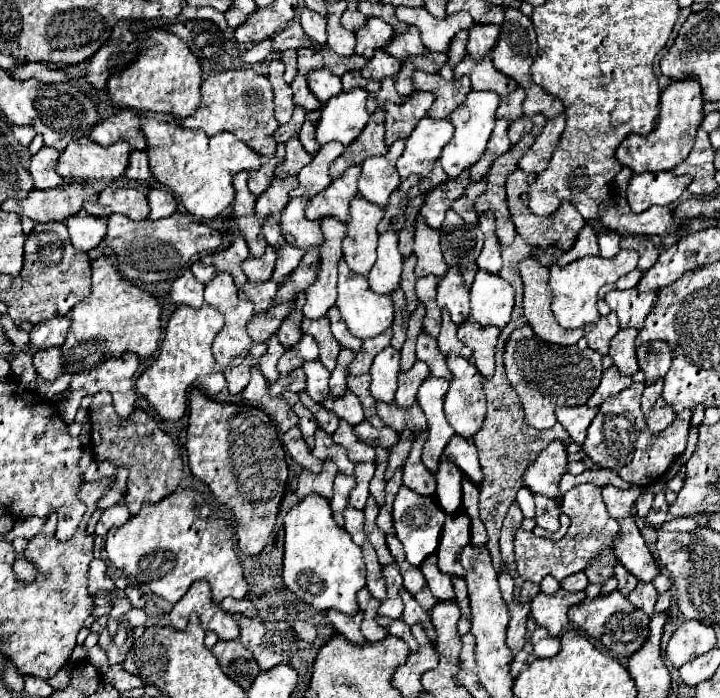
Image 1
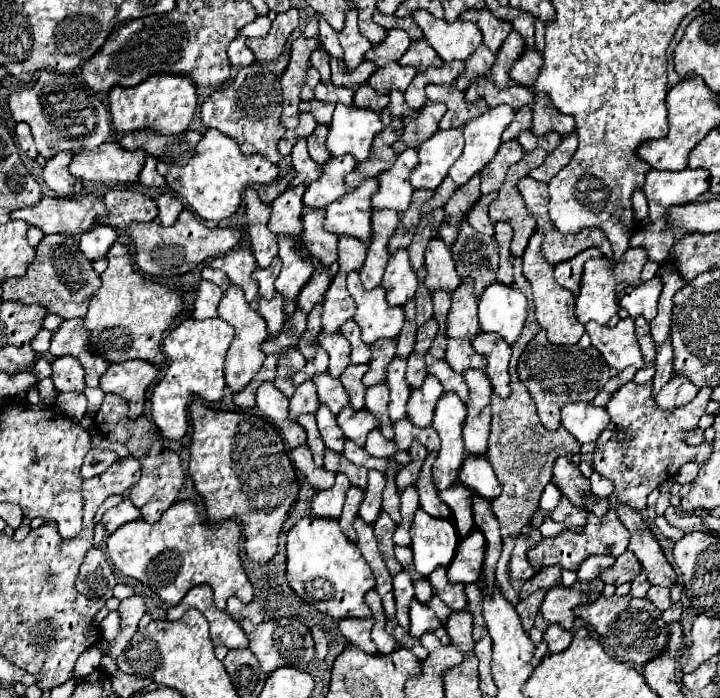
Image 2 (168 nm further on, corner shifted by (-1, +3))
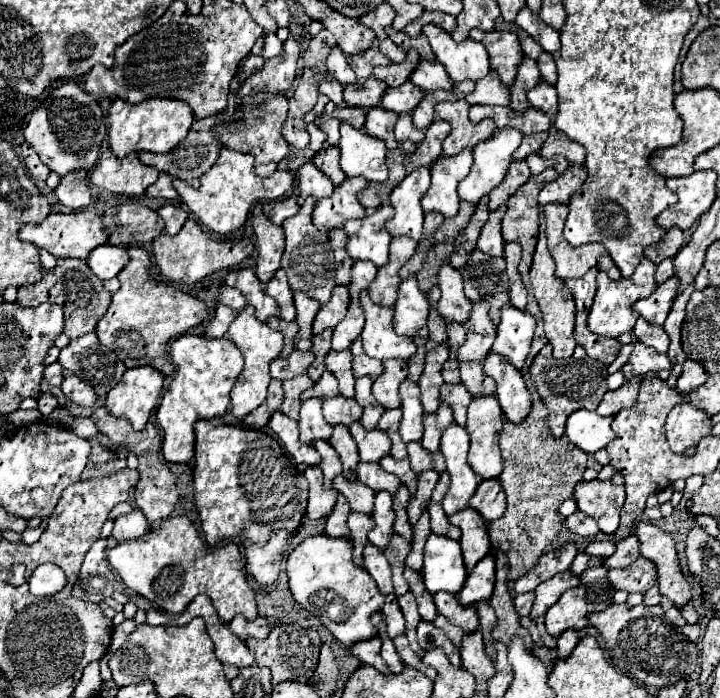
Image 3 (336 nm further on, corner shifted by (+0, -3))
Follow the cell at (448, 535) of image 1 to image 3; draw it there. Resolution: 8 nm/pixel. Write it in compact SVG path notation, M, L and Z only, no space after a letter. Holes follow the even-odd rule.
M486 555L486 559L480 559L474 569L468 571L466 583L458 593L458 601L462 605L474 605L478 599L490 599L494 589L494 557Z

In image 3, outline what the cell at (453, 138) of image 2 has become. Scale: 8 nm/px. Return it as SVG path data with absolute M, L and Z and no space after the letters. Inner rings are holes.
M460 151L452 157L442 155L432 167L432 183L430 189L422 197L424 211L438 211L446 217L454 217L458 213L458 193L456 185L470 173L472 167L472 151Z

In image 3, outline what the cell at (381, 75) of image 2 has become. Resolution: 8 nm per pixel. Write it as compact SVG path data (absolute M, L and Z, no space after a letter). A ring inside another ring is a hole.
M406 81L400 87L388 87L386 93L382 95L380 107L388 109L388 111L394 111L394 113L410 113L418 105L422 95L424 93L422 93L420 87Z

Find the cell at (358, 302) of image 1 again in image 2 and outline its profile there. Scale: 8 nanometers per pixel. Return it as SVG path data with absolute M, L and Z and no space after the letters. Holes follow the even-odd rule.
M357 271L349 273L347 289L357 303L355 323L363 331L363 343L371 345L379 339L397 339L405 321L403 309L387 305L387 299L381 287L373 291L363 289Z

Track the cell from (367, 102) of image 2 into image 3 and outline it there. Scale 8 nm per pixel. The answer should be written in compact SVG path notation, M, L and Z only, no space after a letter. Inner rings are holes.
M370 107L366 113L366 133L382 139L386 143L388 149L394 149L398 143L394 139L394 123L396 123L398 115L394 115L394 111L386 111L382 107Z

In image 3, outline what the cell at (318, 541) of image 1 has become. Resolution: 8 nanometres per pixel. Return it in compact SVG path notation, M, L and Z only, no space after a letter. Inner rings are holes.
M314 535L306 537L286 561L286 573L292 597L312 615L316 615L332 635L350 647L350 643L376 637L376 629L370 623L370 615L380 611L384 599L374 579L364 567L352 563L352 547L348 539Z

